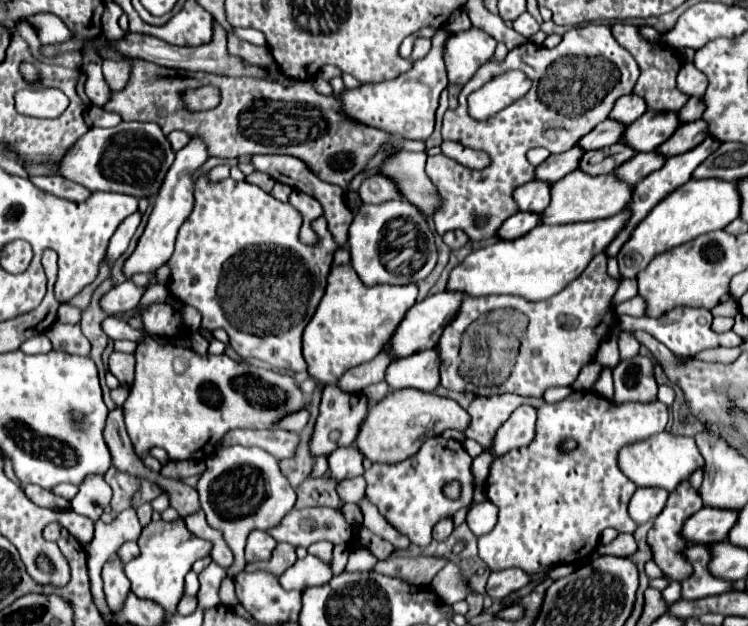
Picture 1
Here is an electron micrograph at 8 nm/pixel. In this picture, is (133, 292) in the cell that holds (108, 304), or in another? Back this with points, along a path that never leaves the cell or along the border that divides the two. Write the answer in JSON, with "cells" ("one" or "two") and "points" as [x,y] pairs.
{"cells":"one","points":[[119,291]]}

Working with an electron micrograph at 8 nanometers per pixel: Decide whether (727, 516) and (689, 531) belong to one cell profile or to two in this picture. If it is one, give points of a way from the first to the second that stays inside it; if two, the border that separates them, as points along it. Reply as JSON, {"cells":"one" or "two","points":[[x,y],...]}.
{"cells":"one","points":[[719,526],[694,526]]}

